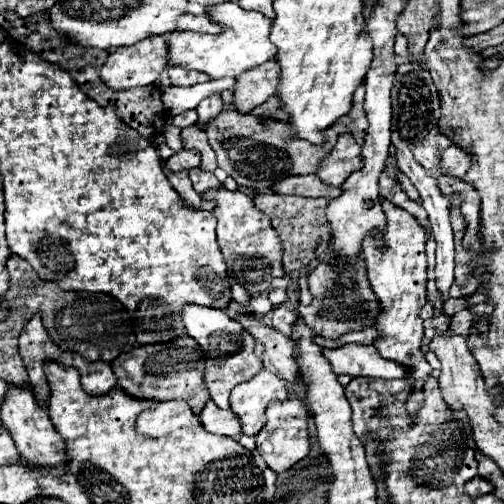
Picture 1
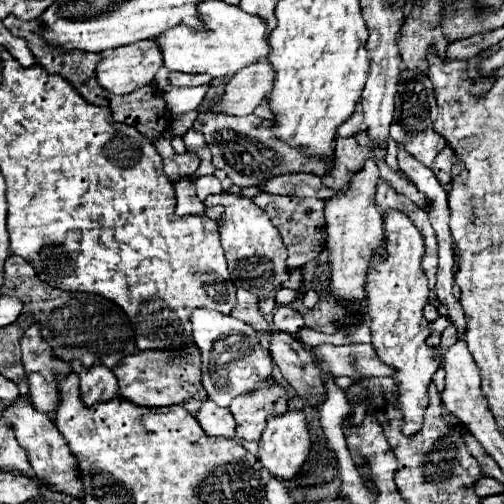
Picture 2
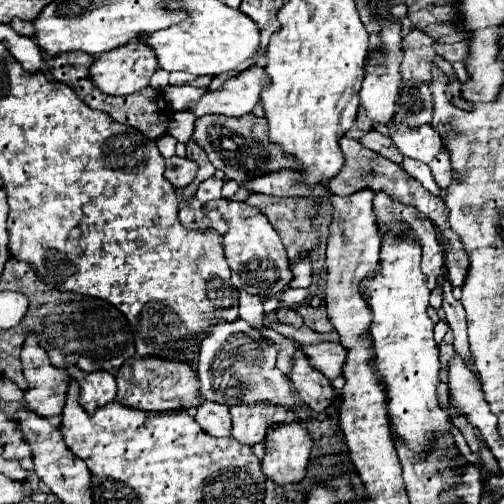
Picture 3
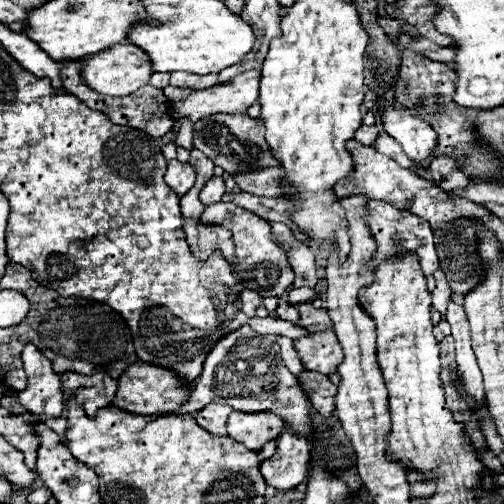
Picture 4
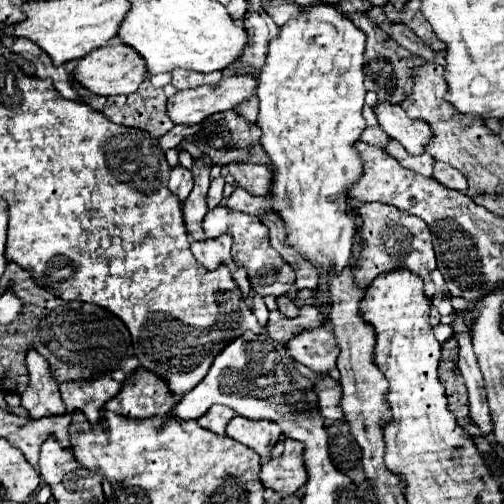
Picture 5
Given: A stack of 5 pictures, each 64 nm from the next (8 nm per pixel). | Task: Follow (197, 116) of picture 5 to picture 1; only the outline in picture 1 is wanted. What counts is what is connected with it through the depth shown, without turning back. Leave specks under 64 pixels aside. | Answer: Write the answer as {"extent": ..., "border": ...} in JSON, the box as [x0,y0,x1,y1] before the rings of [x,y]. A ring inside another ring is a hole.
{"extent":[232,60,280,114],"border":[[[276,60],[260,64],[260,68],[250,68],[248,72],[244,72],[244,76],[238,76],[232,90],[236,112],[248,114],[252,108],[260,106],[268,96],[276,92],[278,80],[280,66]]]}

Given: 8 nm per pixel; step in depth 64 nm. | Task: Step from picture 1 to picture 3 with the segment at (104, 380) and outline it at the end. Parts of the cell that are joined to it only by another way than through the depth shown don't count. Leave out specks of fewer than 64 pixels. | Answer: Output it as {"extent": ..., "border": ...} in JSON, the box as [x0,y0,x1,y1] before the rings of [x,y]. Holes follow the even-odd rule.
{"extent":[66,366,116,414],"border":[[[76,366],[66,368],[70,380],[76,380],[80,386],[80,404],[88,414],[92,414],[96,408],[112,402],[116,398],[116,380],[112,374],[104,370],[96,372],[82,372]]]}

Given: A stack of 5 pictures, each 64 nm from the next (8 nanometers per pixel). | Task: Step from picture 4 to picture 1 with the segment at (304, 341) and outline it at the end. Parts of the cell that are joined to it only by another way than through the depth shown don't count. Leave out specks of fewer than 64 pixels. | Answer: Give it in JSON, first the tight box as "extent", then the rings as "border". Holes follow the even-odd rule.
{"extent":[322,344,408,378],"border":[[[346,344],[340,348],[322,348],[322,354],[332,364],[336,374],[348,374],[352,378],[370,376],[370,378],[404,378],[408,372],[404,366],[384,360],[374,346],[366,344]]]}

